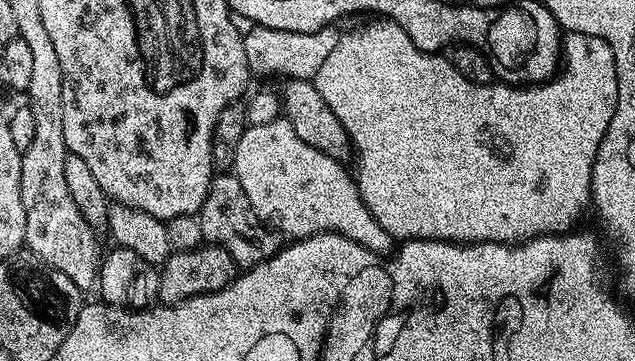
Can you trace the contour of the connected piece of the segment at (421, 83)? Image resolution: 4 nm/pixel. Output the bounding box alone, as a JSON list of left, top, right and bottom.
[314,18,618,244]

